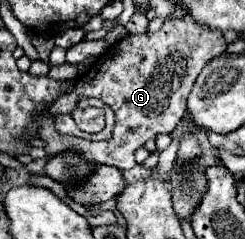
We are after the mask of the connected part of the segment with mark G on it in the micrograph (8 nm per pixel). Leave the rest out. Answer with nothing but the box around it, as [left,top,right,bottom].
[39,17,227,171]

